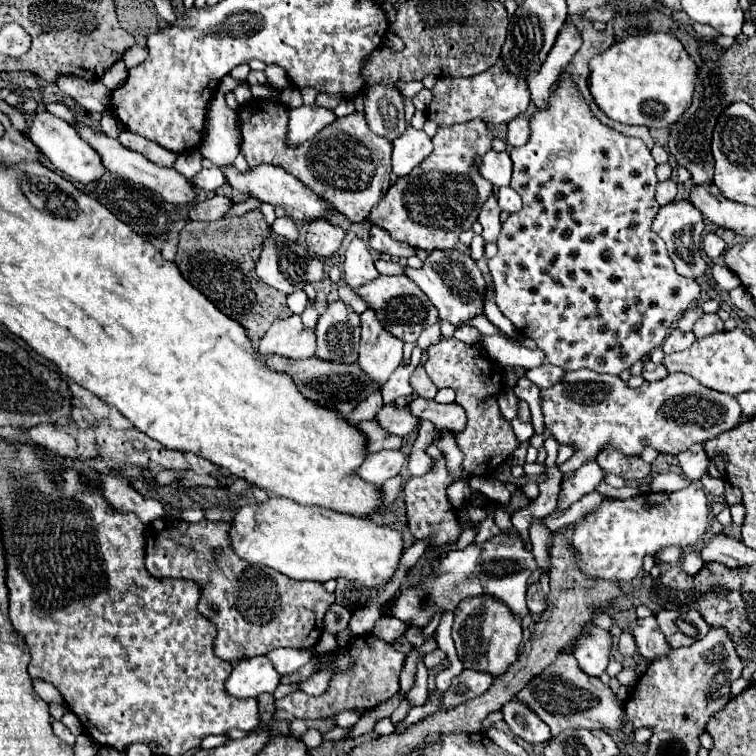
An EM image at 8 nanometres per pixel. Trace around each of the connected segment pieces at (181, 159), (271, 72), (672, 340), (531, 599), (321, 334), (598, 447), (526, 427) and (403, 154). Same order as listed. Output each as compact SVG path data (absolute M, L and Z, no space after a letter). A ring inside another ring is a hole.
M198 150L182 152L178 156L178 160L174 162L174 170L178 170L180 174L184 174L188 180L194 178L202 170L202 156L200 156L200 152Z
M268 64L266 70L264 70L264 74L268 78L268 84L274 86L274 88L280 88L282 90L282 88L288 88L290 86L290 80L288 80L284 68L280 68L276 64Z
M672 330L672 334L666 338L662 350L664 354L674 354L674 352L680 352L680 350L686 350L690 344L695 341L695 335L693 332L682 332L682 330Z
M544 576L540 582L534 582L528 586L528 608L532 614L542 614L546 610L546 598L548 598L550 586L548 586L548 576Z
M344 300L328 304L316 324L318 348L316 356L322 360L352 364L358 360L360 348L360 314Z
M582 368L566 372L558 384L544 388L540 400L546 430L560 444L574 448L574 456L558 466L563 474L594 460L608 446L626 456L640 456L646 446L678 456L692 444L706 442L736 428L742 416L742 408L734 396L704 388L688 374L668 374L664 380L630 388L620 376Z
M512 420L510 424L512 424L514 434L516 434L516 440L518 440L520 444L524 444L526 440L530 440L530 438L534 436L534 428L532 428L532 424L520 424L518 420Z
M408 128L402 136L398 136L392 146L392 170L396 176L406 176L432 152L430 136L424 130L414 128Z

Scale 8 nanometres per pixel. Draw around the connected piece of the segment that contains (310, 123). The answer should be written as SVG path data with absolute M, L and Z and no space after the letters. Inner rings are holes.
M318 104L312 106L300 106L290 110L290 124L288 124L288 144L298 146L306 140L310 140L316 132L320 132L324 126L332 124L336 120L334 110L322 108Z

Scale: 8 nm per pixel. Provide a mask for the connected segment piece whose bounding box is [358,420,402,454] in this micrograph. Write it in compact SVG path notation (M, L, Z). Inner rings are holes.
M368 420L368 422L360 422L358 428L366 434L368 438L368 454L372 452L380 452L384 448L400 448L402 446L402 438L400 436L394 436L394 434L388 434L380 422L376 420Z

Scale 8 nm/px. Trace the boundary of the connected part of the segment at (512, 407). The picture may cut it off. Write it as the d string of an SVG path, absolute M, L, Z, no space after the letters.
M504 388L502 392L500 392L500 396L498 396L498 406L500 406L500 414L502 414L502 418L504 420L512 420L512 418L516 418L516 396L514 396L514 392L512 392L512 388Z

